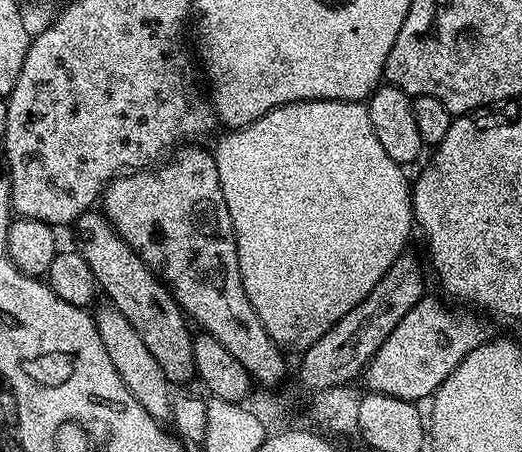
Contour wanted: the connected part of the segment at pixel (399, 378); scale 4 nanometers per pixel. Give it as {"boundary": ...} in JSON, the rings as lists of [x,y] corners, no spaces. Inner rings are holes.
{"boundary":[[[425,296],[420,299],[418,304],[414,304],[414,308],[410,308],[410,312],[406,312],[406,316],[402,316],[402,320],[394,328],[394,332],[390,332],[390,336],[386,336],[382,348],[378,348],[376,355],[369,360],[362,375],[363,381],[368,381],[367,389],[373,394],[398,396],[398,400],[417,404],[423,403],[423,398],[424,401],[431,399],[436,389],[446,380],[446,376],[450,376],[450,372],[454,372],[454,368],[458,368],[458,364],[462,364],[466,355],[474,352],[474,348],[493,341],[494,338],[491,324],[483,322],[483,320],[488,320],[481,317],[479,313],[469,312],[464,308],[456,309],[460,310],[451,310],[450,307],[443,306],[438,299],[431,298],[431,296]]]}

